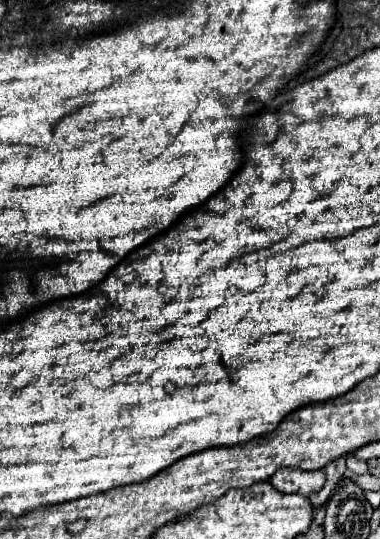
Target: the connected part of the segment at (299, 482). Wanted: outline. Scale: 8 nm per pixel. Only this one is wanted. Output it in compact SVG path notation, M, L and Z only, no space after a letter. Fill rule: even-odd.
M282 467L268 481L282 493L298 493L308 497L324 485L324 471L302 471Z

